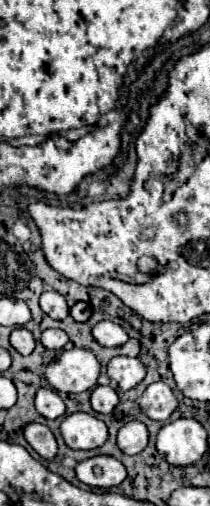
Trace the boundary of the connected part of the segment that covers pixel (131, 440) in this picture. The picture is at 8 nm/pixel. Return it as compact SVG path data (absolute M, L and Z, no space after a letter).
M132 420L128 424L124 424L118 432L118 446L124 454L134 456L140 454L146 446L148 446L148 430L142 422Z

